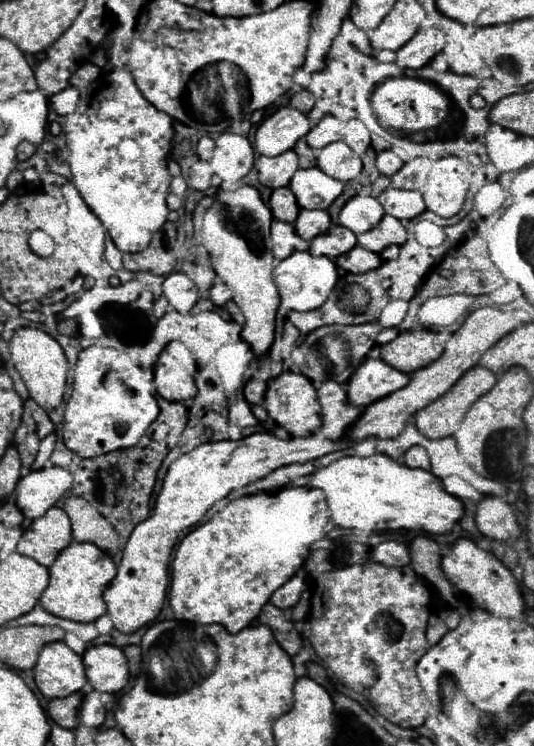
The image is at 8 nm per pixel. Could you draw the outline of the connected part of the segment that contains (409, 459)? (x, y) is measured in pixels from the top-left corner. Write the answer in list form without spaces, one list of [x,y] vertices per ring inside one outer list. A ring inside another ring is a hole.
[[[419,445],[411,447],[411,449],[405,453],[403,461],[405,461],[405,465],[409,465],[409,467],[419,467],[419,469],[425,469],[425,471],[431,469],[429,455],[427,455],[427,451],[425,451],[423,447],[419,447]]]

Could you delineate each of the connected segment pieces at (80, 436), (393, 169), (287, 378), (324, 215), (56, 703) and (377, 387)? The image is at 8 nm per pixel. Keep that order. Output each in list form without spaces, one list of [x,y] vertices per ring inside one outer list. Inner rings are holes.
[[[87,347],[77,355],[73,367],[73,391],[65,405],[63,443],[81,459],[107,451],[129,449],[139,443],[147,427],[157,419],[159,405],[153,385],[145,381],[143,369],[127,353],[113,347]]]
[[[379,151],[377,155],[377,169],[383,175],[395,175],[403,167],[403,159],[399,159],[393,151]]]
[[[283,371],[281,375],[273,377],[267,383],[263,405],[269,413],[269,417],[275,423],[283,425],[291,435],[307,435],[321,425],[321,413],[319,413],[321,409],[319,409],[319,401],[317,401],[317,391],[313,389],[311,381],[301,373]]]
[[[301,209],[295,221],[297,233],[307,241],[325,233],[325,229],[329,227],[331,227],[331,217],[325,209]]]
[[[73,693],[69,697],[63,697],[63,699],[51,699],[49,703],[49,717],[65,727],[65,729],[75,729],[77,727],[77,709],[79,709],[79,703],[83,699],[83,693]]]
[[[365,359],[349,381],[349,399],[353,405],[365,407],[409,383],[409,375],[393,369],[381,359]]]

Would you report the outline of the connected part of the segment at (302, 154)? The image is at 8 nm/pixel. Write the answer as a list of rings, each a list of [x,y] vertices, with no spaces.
[[[301,139],[301,141],[295,145],[295,151],[297,151],[299,159],[301,159],[301,167],[303,167],[303,169],[317,165],[317,151],[315,151],[313,147],[309,147],[305,139]]]

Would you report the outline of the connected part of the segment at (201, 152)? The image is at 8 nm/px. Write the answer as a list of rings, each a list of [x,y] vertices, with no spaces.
[[[203,137],[203,139],[199,139],[195,151],[197,151],[197,155],[199,155],[201,159],[209,161],[211,155],[213,155],[213,145],[215,145],[215,141],[213,141],[211,137]]]

